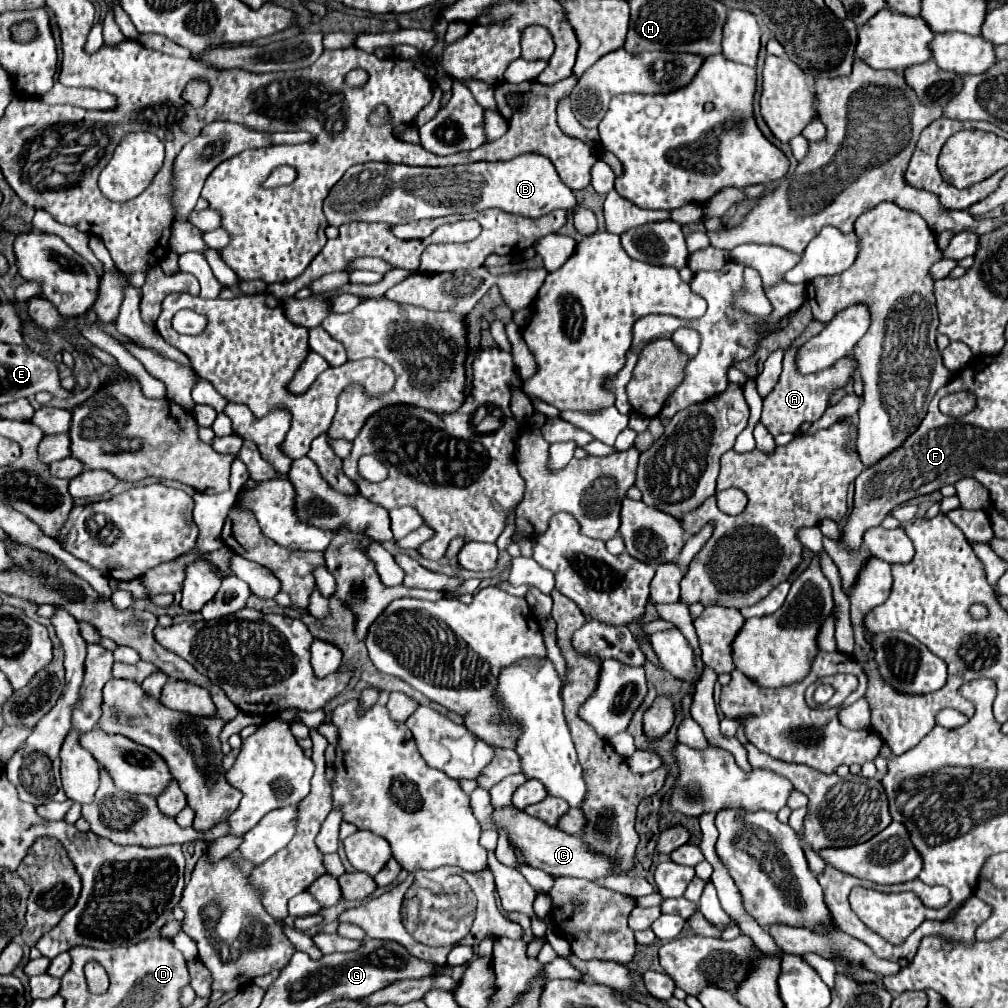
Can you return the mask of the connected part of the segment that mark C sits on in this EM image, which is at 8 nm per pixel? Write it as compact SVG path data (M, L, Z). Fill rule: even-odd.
M504 806L494 808L492 820L496 826L504 828L508 834L508 842L514 846L514 850L520 850L524 862L532 868L540 868L552 876L574 876L574 878L586 878L596 880L610 874L612 864L604 856L596 856L580 842L574 834L564 834L562 830L548 826L546 822L540 822L538 818L532 818L524 810L518 810L516 806Z

